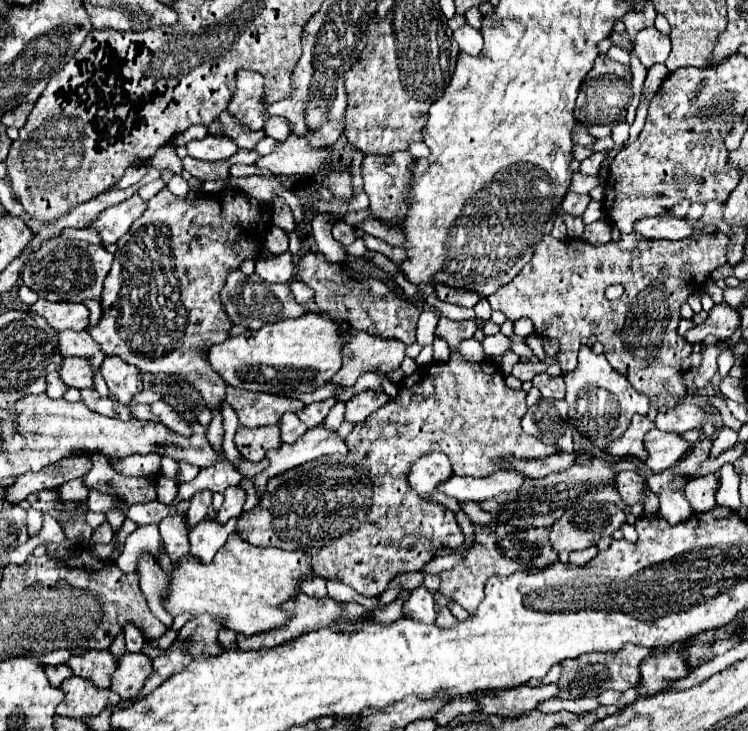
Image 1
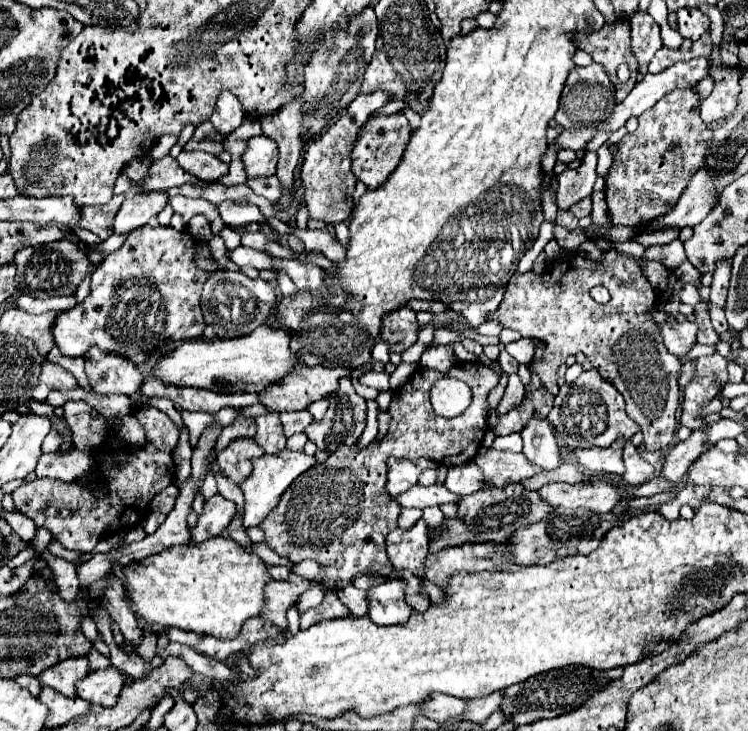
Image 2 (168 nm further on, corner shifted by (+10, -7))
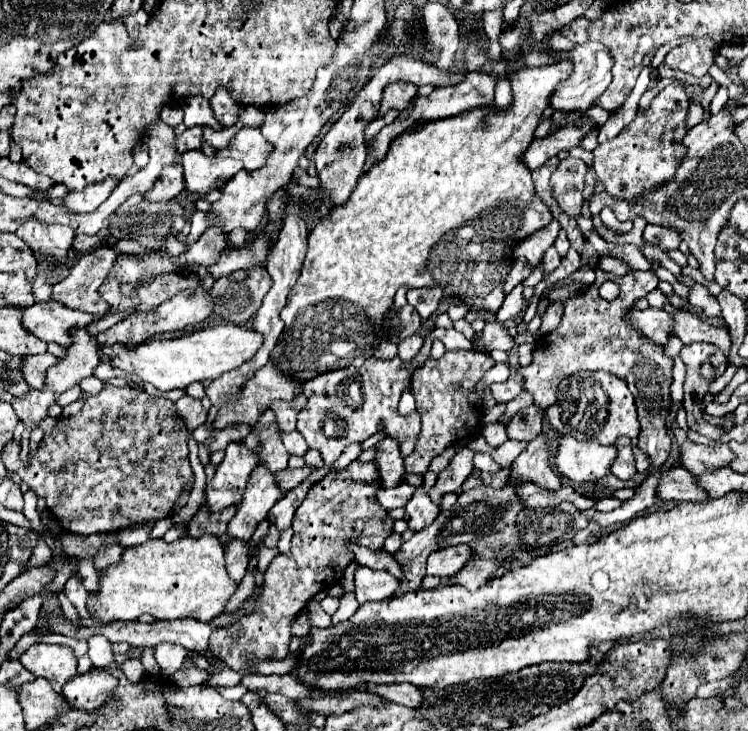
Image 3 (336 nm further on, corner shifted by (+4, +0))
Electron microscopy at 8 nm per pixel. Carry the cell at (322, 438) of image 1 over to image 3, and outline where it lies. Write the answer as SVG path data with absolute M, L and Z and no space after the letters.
M259 464L251 472L251 482L247 482L247 490L237 508L237 514L231 518L227 534L221 538L221 542L225 544L231 538L247 542L253 536L257 524L267 518L271 506L283 496L285 492L277 486L275 472L265 464Z

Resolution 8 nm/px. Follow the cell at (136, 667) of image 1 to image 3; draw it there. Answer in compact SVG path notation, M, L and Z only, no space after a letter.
M91 668L85 674L77 674L63 688L63 696L73 708L95 710L113 698L117 688L117 678L111 676L105 668Z

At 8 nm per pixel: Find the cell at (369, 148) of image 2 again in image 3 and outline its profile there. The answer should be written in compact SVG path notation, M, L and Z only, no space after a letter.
M395 84L387 86L387 92L383 92L383 102L379 108L379 116L385 116L389 110L409 110L413 106L413 100L417 96L417 86L413 84Z

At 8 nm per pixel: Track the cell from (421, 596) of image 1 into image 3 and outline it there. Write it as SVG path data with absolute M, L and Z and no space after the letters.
M361 566L355 572L355 596L359 604L391 600L397 594L399 580L387 570L371 570Z

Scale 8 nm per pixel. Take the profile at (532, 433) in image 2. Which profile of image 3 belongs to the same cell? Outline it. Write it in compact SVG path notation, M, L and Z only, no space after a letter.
M539 434L529 442L527 452L523 452L515 460L515 470L511 470L513 478L535 482L543 488L557 490L561 486L561 478L551 464L551 446L545 434Z

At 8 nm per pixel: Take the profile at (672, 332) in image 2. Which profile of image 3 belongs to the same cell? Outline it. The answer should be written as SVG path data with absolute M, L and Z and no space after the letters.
M647 308L647 310L631 310L629 314L631 324L641 332L651 336L659 344L667 344L673 326L673 316L661 308Z

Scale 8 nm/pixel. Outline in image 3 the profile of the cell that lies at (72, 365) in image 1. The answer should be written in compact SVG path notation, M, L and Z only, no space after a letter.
M49 352L43 354L43 356L27 356L23 360L23 368L21 368L27 384L33 386L33 388L41 388L45 384L45 372L47 372L47 368L55 366L57 362L59 362L59 358L53 356L53 354L49 354Z

